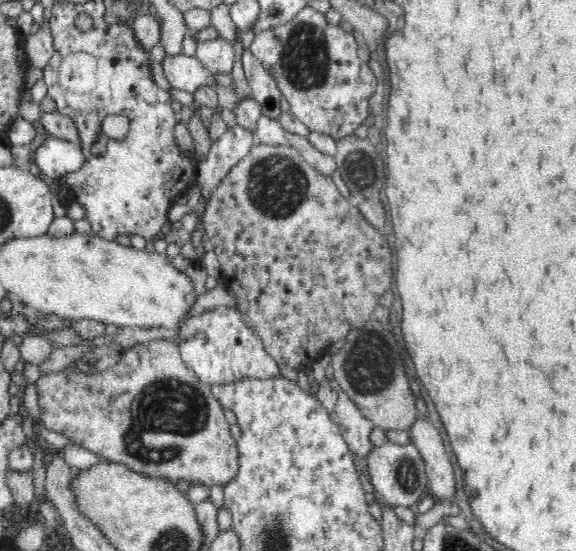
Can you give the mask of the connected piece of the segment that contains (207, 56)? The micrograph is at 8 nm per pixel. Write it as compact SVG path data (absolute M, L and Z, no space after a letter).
M221 36L198 42L195 56L211 74L229 74L235 62L233 44Z

